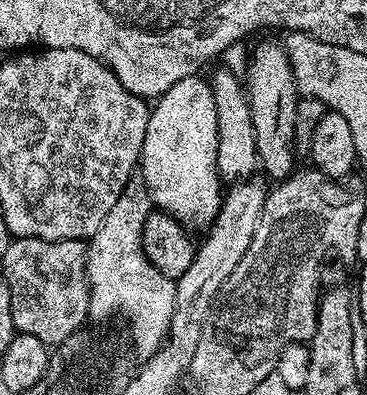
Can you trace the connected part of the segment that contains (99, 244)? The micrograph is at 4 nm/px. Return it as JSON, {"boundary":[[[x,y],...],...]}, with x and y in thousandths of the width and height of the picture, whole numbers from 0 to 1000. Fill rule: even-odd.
{"boundary":[[[371,443],[343,463],[332,494],[300,524],[278,575],[256,585],[237,613],[232,696],[240,701],[240,803],[253,813],[294,813],[319,792],[349,810],[360,830],[360,873],[381,909],[425,896],[450,853],[458,851],[463,797],[474,797],[480,716],[431,686],[398,656],[387,635],[387,572],[398,544],[420,534],[414,496],[392,471],[390,448]]]}

